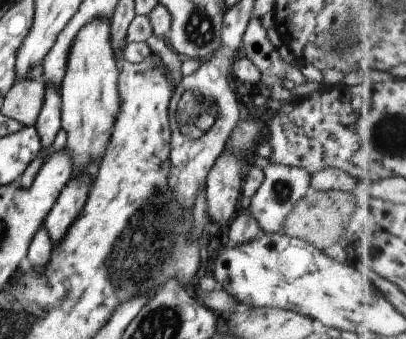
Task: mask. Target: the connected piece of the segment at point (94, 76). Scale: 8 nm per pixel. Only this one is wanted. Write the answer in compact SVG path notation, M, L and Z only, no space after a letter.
M96 17L88 21L74 37L66 75L62 79L61 128L66 131L66 151L72 159L71 177L86 175L92 163L101 161L119 112L118 79L114 49L110 43L111 19Z

